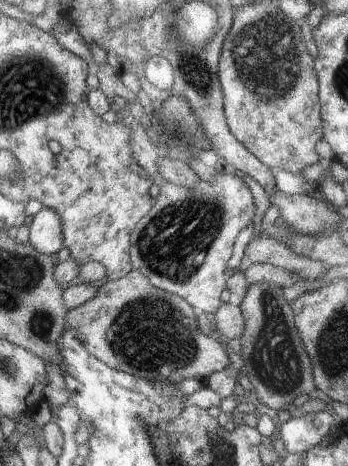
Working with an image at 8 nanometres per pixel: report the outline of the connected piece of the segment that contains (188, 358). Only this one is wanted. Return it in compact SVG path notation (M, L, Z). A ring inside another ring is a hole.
M132 268L122 278L102 284L90 300L67 311L62 328L72 328L78 334L78 342L82 344L82 348L98 362L128 376L144 378L158 384L174 384L186 378L205 382L212 373L226 368L230 361L223 343L217 337L200 332L196 310L182 298L154 288L136 268Z

